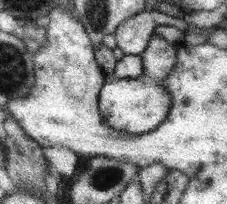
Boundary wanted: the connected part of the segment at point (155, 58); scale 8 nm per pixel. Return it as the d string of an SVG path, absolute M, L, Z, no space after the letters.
M151 40L145 52L139 56L143 64L143 76L165 80L169 72L173 70L177 58L175 58L177 44L167 44L163 40Z

